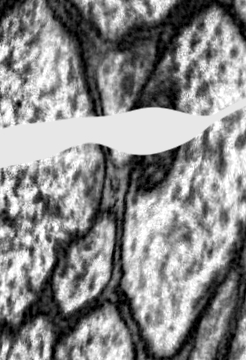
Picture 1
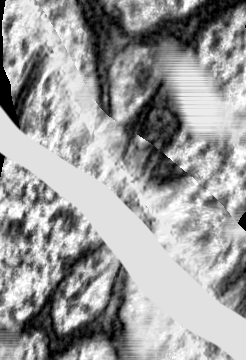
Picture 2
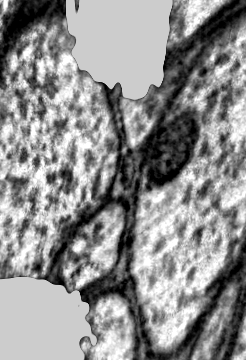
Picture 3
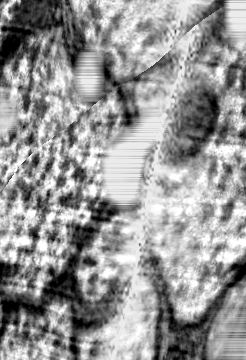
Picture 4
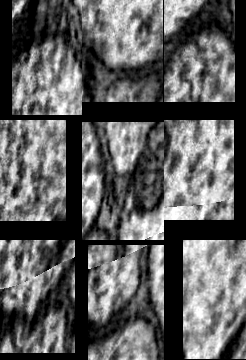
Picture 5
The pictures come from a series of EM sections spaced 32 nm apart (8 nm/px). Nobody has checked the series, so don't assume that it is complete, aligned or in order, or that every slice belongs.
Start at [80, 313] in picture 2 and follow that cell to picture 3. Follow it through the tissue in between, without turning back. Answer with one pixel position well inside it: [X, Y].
[90, 256]

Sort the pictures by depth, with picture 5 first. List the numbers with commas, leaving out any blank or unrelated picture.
5, 4, 3, 2, 1

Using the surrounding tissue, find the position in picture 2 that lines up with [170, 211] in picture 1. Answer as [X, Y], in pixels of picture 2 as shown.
[184, 209]

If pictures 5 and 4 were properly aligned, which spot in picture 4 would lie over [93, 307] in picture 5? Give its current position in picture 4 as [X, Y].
[88, 292]

